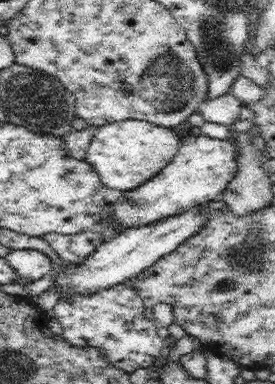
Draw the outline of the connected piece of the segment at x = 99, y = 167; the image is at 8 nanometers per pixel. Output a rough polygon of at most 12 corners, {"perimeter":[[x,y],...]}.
{"perimeter":[[127,119],[97,127],[85,159],[125,192],[173,160],[170,128]]}

